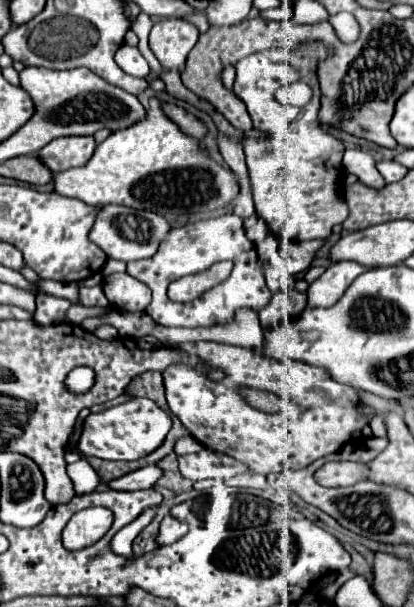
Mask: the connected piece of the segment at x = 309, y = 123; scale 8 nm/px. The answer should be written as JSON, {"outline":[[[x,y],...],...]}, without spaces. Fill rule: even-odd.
{"outline":[[[322,42],[308,43],[293,50],[293,54],[265,50],[249,54],[235,64],[237,76],[233,92],[245,102],[253,128],[267,134],[265,138],[243,140],[255,212],[265,220],[271,234],[283,240],[327,238],[333,226],[343,224],[349,216],[341,188],[341,156],[345,144],[323,130],[319,120],[321,88],[317,66],[330,55],[330,49]],[[293,82],[307,82],[313,90],[313,98],[301,108],[285,106],[275,98],[281,86],[291,86]]]}

